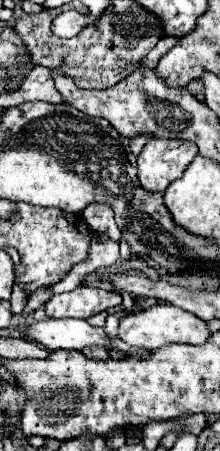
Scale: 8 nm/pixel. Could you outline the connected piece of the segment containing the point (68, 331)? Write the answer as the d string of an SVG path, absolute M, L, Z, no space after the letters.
M47 318L47 320L33 322L31 326L23 324L19 330L25 336L31 336L35 342L41 342L47 350L57 350L57 348L83 350L87 346L103 346L107 350L115 348L123 356L129 356L129 358L141 358L147 354L151 356L151 350L131 348L129 344L123 344L123 340L119 340L119 338L109 338L103 328L95 328L95 326L87 324L85 320Z

